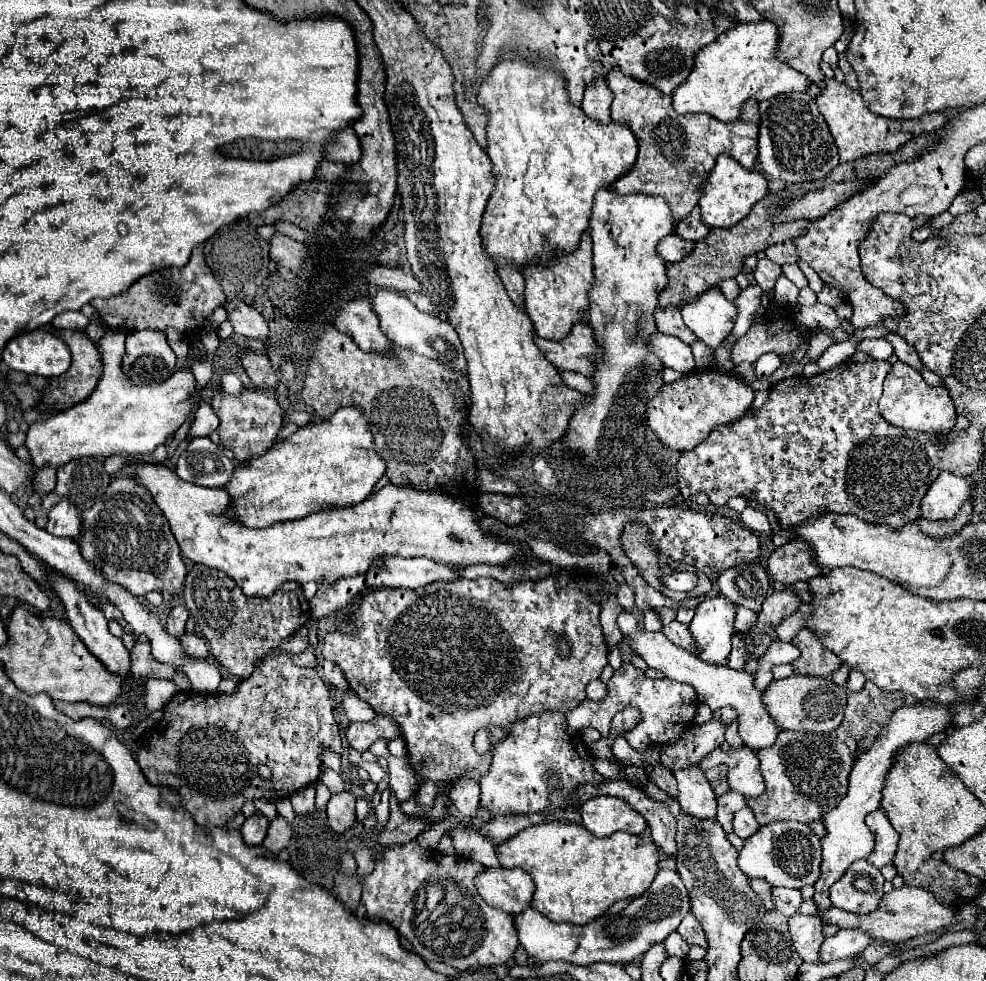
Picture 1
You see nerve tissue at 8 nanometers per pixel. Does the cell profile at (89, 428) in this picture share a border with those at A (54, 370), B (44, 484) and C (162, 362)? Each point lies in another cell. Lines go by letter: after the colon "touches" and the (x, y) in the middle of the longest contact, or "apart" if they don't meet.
A: apart
B: touches (46, 465)
C: touches (129, 377)

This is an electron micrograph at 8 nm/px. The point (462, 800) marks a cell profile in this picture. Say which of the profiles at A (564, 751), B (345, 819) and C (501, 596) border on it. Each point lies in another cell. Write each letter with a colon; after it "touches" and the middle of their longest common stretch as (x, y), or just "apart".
A: touches (479, 794)
B: apart
C: touches (465, 778)

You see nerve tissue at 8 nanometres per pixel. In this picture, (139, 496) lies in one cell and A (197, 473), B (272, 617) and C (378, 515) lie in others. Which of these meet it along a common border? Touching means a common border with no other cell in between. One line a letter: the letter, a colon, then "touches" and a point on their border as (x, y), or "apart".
A: apart
B: touches (183, 585)
C: touches (162, 513)

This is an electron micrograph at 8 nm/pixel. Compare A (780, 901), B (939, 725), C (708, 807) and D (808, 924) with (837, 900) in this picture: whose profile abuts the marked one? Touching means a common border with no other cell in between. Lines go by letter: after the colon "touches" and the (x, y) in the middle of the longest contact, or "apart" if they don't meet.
A: apart
B: touches (841, 877)
C: apart
D: apart

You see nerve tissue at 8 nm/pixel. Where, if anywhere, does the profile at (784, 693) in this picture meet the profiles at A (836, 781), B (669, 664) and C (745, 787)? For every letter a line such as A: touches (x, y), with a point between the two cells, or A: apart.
A: touches (805, 731)
B: touches (768, 712)
C: apart

